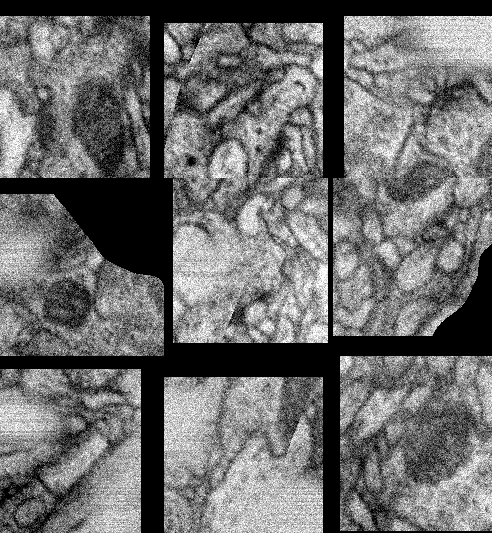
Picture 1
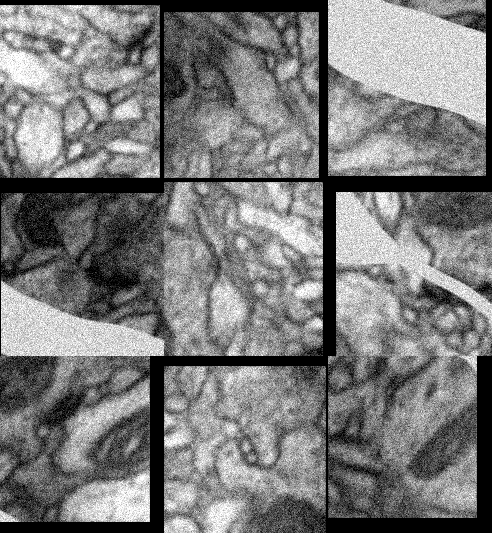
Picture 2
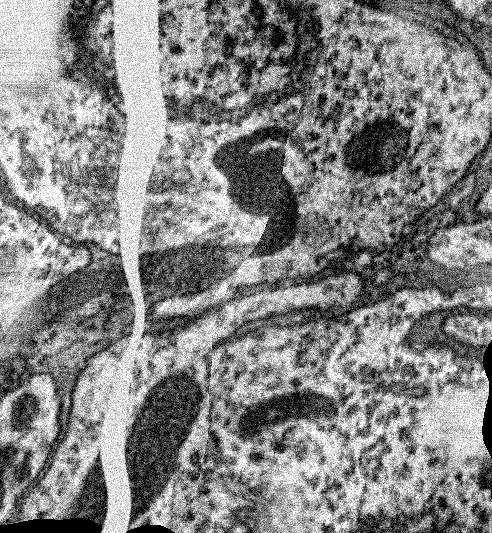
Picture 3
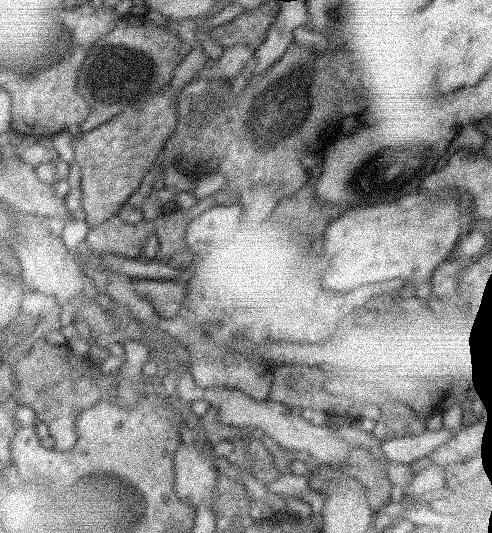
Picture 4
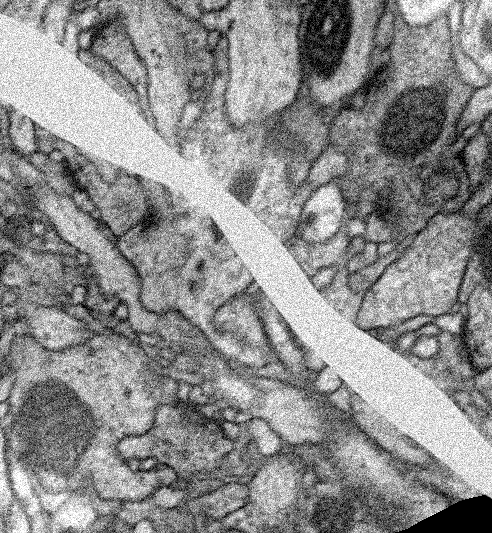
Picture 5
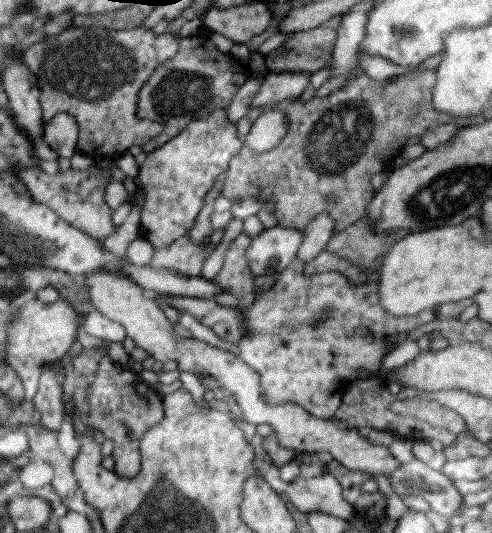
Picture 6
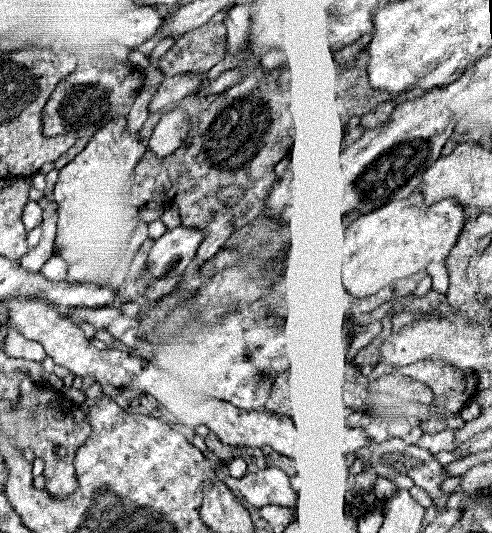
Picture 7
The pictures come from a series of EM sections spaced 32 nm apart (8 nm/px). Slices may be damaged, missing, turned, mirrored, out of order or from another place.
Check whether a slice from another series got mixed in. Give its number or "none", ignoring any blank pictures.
3

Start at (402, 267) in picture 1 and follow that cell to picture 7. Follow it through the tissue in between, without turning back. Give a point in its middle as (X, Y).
(138, 25)

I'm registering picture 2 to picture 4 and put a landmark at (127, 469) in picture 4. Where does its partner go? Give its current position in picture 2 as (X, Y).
(319, 500)

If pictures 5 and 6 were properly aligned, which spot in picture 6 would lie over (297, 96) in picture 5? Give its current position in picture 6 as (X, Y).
(397, 240)

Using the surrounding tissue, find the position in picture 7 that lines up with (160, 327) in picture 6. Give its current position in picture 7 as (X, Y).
(76, 341)

